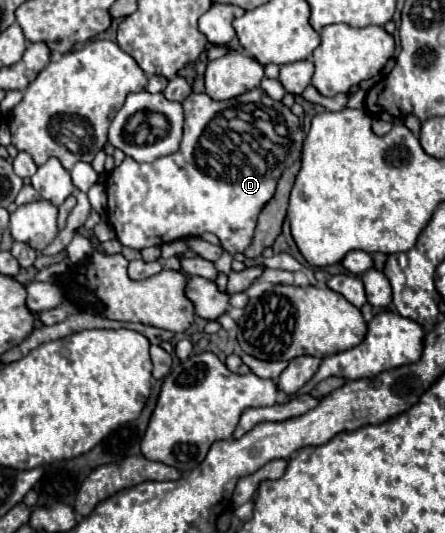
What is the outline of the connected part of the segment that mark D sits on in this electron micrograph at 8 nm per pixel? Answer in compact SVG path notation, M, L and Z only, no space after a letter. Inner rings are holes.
M260 87L228 101L214 101L206 93L190 93L182 105L186 117L184 137L176 153L152 163L138 163L132 157L124 157L124 161L108 173L104 185L108 195L108 221L114 227L118 241L132 249L164 245L210 231L220 239L228 253L242 253L252 243L262 207L274 197L278 177L300 157L304 133L298 117L284 103L270 99ZM258 135L270 139L272 147L268 151L260 147Z

